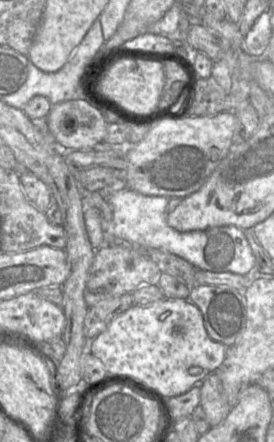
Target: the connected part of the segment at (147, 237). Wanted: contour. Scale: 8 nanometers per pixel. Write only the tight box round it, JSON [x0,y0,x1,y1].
[108,188,256,274]

